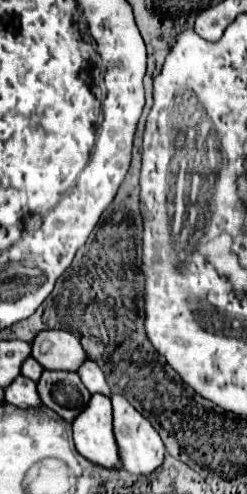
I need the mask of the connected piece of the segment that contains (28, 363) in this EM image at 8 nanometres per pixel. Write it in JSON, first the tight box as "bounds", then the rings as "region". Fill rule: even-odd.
{"bounds":[21,356,43,380],"region":[[[29,356],[23,364],[21,364],[21,374],[23,376],[27,376],[27,378],[31,378],[31,380],[39,380],[39,376],[41,376],[41,372],[43,372],[43,368]]]}

